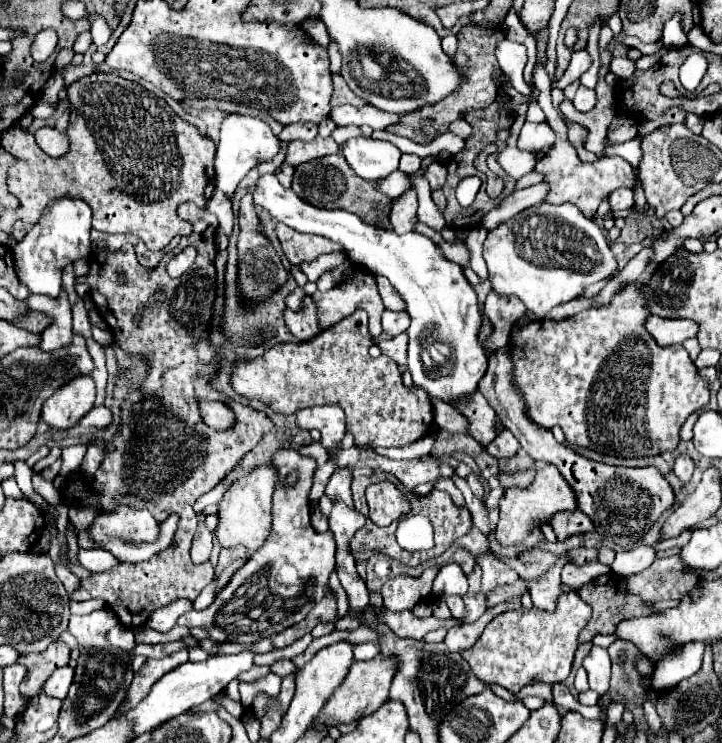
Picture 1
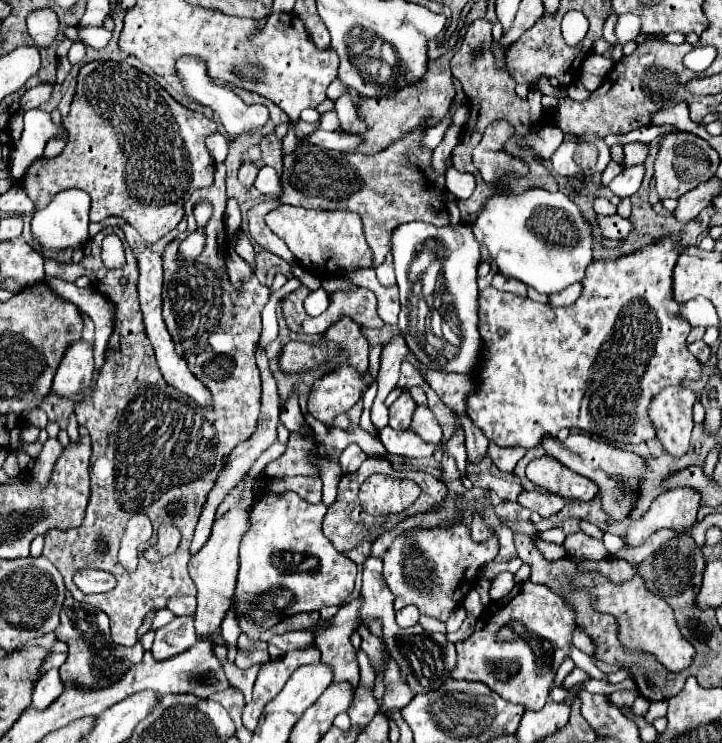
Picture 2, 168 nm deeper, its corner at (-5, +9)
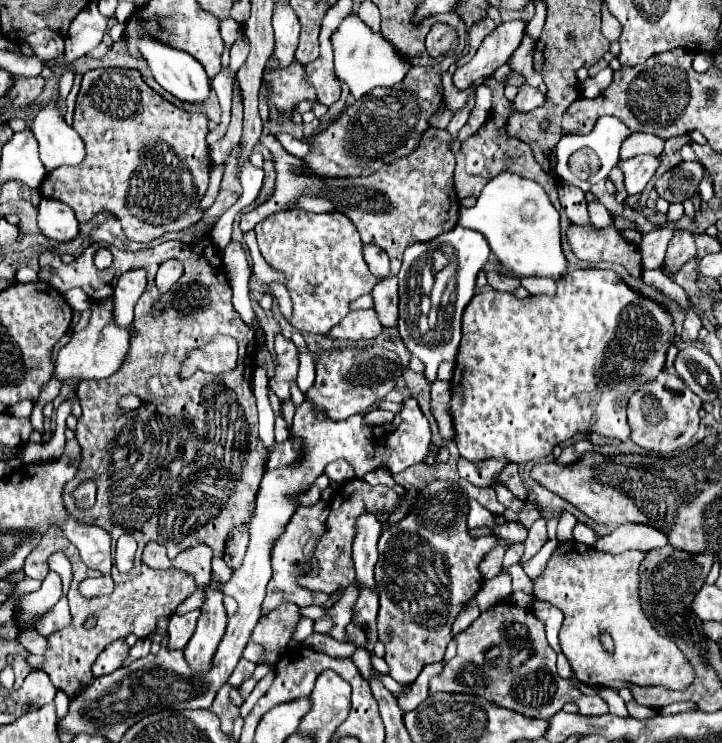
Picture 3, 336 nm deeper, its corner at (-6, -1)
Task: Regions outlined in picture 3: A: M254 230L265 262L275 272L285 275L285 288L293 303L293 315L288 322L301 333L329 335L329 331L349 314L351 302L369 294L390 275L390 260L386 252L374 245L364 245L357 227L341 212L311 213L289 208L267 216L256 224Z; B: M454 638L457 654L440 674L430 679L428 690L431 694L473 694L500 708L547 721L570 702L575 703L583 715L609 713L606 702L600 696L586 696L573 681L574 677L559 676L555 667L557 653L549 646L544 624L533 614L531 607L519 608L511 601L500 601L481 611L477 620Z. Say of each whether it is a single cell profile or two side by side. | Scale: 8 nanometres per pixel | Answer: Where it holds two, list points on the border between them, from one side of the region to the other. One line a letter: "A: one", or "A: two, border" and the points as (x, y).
A: two, border (363, 244), (361, 253), (368, 269), (376, 275), (385, 277)
B: one

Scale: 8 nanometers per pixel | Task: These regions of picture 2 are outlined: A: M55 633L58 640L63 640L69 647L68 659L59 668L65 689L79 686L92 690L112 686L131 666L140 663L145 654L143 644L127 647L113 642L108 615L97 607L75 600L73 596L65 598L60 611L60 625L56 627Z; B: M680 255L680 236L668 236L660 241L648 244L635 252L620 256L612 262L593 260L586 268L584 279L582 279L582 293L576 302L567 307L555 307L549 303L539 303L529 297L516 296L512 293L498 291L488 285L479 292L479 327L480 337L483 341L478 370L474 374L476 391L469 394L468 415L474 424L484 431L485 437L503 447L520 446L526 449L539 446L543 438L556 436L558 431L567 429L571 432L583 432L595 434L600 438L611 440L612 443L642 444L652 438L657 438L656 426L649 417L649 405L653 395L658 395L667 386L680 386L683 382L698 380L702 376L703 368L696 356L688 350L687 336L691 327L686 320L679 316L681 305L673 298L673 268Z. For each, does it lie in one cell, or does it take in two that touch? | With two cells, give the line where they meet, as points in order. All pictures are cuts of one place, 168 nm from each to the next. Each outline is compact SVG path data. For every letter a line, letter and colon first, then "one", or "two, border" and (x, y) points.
A: one
B: one

